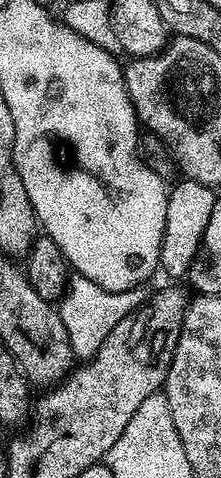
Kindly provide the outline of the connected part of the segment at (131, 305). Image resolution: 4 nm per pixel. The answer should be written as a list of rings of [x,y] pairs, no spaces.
[[[78,274],[70,275],[69,284],[65,288],[65,295],[59,301],[59,311],[63,318],[63,326],[67,326],[67,338],[71,338],[71,350],[78,361],[90,360],[103,346],[107,334],[115,330],[126,318],[145,303],[147,292],[144,287],[129,288],[125,292],[112,292],[95,282],[91,278]]]

